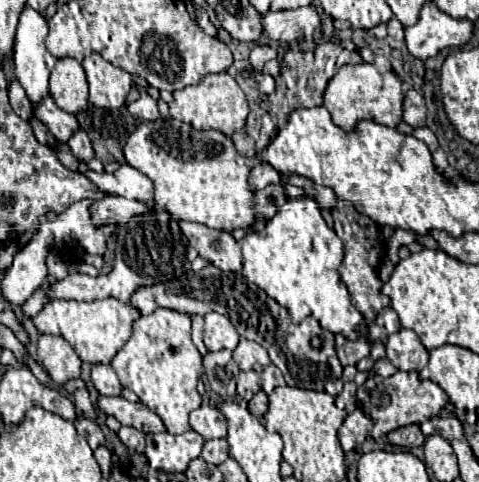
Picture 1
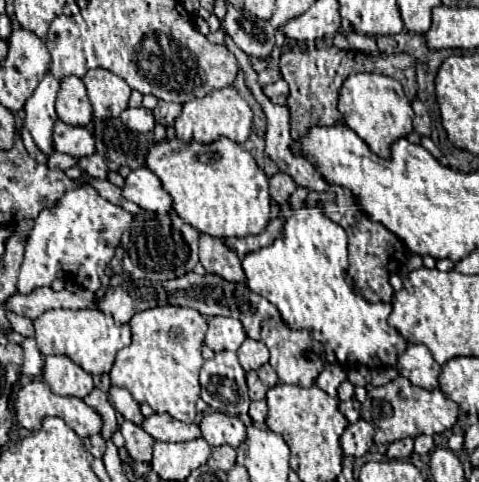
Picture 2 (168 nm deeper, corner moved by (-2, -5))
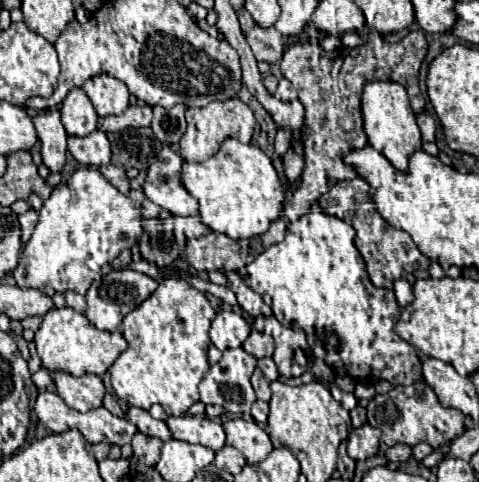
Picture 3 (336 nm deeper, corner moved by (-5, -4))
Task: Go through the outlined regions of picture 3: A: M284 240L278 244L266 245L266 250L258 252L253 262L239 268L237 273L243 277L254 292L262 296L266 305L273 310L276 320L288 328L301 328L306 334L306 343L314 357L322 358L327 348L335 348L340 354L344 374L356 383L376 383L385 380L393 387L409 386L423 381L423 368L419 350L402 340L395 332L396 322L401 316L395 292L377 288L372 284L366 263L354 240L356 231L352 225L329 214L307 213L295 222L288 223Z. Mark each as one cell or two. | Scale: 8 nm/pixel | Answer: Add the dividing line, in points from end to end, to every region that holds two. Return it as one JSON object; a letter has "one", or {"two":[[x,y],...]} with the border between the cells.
{"A":"one"}

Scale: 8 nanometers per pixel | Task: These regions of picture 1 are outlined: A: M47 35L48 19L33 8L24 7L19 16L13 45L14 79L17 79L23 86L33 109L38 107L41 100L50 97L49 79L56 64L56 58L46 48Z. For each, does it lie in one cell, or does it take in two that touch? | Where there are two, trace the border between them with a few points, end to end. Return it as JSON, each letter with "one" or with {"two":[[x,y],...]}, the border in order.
{"A":"one"}

